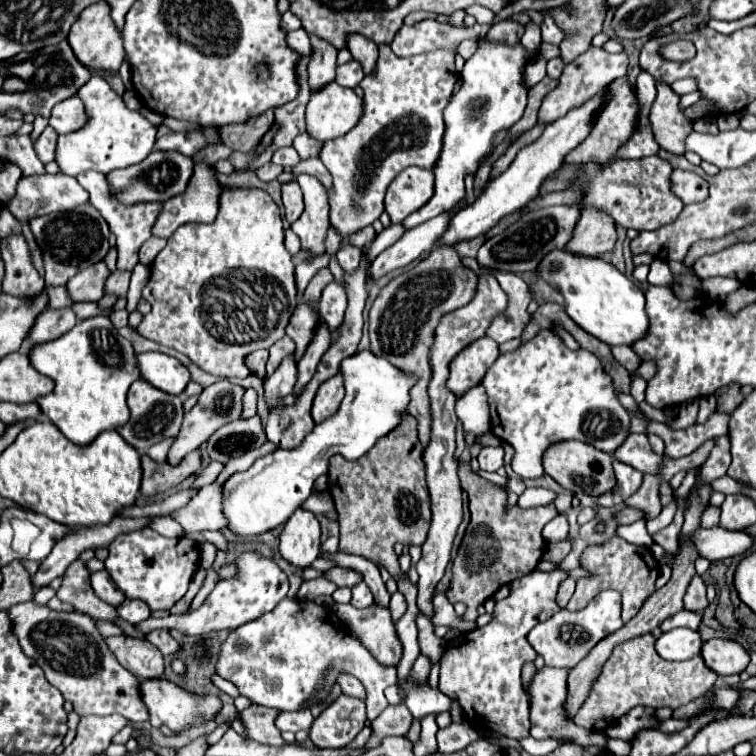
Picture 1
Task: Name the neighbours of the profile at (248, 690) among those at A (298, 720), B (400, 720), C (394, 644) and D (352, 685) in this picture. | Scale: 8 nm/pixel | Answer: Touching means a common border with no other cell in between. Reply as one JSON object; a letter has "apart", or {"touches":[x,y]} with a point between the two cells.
{"A":{"touches":[294,710]},"B":{"touches":[380,713]},"C":{"touches":[360,641]},"D":{"touches":[358,680]}}

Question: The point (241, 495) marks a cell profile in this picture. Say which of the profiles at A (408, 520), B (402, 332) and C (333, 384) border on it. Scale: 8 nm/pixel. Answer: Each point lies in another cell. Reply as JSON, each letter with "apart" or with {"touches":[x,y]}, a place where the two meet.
{"A":{"touches":[369,450]},"B":{"touches":[400,370]},"C":{"touches":[340,401]}}

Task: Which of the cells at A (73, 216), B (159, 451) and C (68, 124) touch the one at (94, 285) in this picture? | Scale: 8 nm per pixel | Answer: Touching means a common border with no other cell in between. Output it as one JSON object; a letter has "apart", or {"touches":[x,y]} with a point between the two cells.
{"A":{"touches":[83,269]},"B":"apart","C":"apart"}

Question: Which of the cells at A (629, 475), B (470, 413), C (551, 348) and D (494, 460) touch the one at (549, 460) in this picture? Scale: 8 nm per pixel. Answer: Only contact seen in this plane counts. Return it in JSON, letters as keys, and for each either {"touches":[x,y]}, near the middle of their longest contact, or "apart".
{"A":{"touches":[614,478]},"B":"apart","C":{"touches":[576,440]},"D":"apart"}

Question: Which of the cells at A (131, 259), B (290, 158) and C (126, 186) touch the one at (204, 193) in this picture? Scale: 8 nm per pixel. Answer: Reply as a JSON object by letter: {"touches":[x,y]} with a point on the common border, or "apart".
{"A":{"touches":[156,219]},"B":"apart","C":{"touches":[185,188]}}

